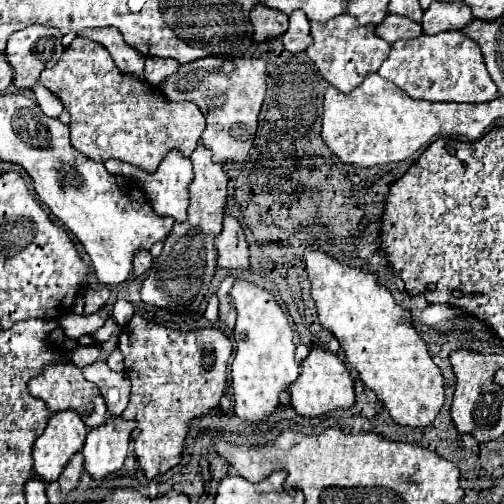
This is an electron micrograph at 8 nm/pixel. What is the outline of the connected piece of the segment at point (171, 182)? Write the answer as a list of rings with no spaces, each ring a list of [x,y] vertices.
[[[171,148],[165,154],[165,158],[161,160],[161,164],[157,166],[155,172],[145,172],[145,170],[141,170],[137,166],[123,164],[123,162],[113,162],[113,160],[107,160],[105,168],[111,174],[127,176],[127,178],[135,180],[139,184],[139,188],[143,188],[143,192],[147,194],[147,202],[151,204],[151,208],[159,216],[171,216],[177,222],[181,222],[181,220],[187,218],[187,200],[189,200],[189,196],[187,196],[187,184],[193,180],[193,166],[191,166],[191,160],[187,156],[183,156],[177,148]]]

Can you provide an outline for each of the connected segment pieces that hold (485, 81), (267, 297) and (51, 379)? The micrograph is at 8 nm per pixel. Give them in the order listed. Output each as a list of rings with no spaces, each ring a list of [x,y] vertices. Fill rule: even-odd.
[[[449,30],[435,36],[421,34],[413,40],[399,40],[391,46],[389,58],[381,64],[379,76],[391,80],[411,98],[431,102],[487,102],[499,96],[495,82],[485,70],[479,44],[461,30]]]
[[[245,278],[233,282],[231,302],[237,310],[237,322],[233,328],[237,352],[231,364],[235,414],[249,422],[261,422],[277,408],[279,392],[287,390],[287,384],[299,376],[293,330],[275,294]]]
[[[51,362],[51,364],[45,364],[45,368],[37,376],[33,376],[27,386],[29,386],[31,396],[41,398],[49,406],[51,412],[75,410],[75,412],[81,414],[83,422],[89,428],[95,428],[95,426],[103,424],[103,420],[107,420],[105,418],[107,408],[105,408],[105,400],[101,396],[101,390],[93,382],[85,380],[81,368],[75,366],[73,362]]]

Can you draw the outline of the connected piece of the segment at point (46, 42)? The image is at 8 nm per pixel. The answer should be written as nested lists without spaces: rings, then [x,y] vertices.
[[[31,24],[9,36],[5,56],[15,70],[15,86],[31,88],[41,70],[55,66],[63,54],[61,32],[51,26]]]

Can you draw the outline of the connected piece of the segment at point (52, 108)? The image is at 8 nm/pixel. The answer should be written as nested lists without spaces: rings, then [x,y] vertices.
[[[37,80],[37,84],[35,84],[35,88],[33,88],[33,94],[35,94],[37,104],[39,104],[39,108],[43,110],[43,114],[53,116],[53,118],[61,114],[61,110],[63,110],[61,100],[59,100],[53,92],[49,92],[39,80]]]

